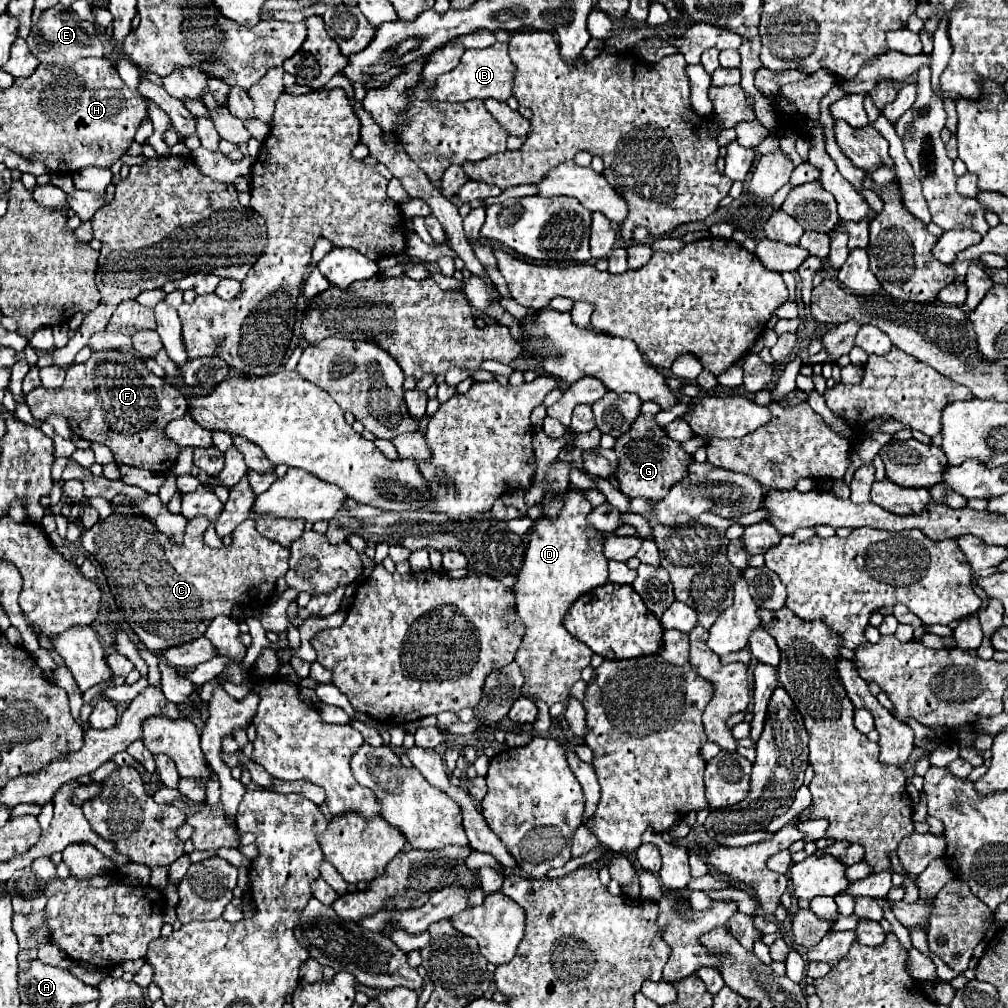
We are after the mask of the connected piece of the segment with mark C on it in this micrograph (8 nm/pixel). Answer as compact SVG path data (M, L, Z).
M112 513L104 521L100 519L92 529L88 529L82 535L84 549L94 555L94 559L100 563L110 591L114 595L114 601L118 609L122 611L126 623L130 629L140 637L140 641L150 649L152 653L158 653L162 649L168 649L172 645L182 645L188 641L194 641L196 637L202 637L208 629L210 621L216 615L230 615L232 607L252 607L258 609L268 603L268 599L276 593L276 579L284 577L288 571L288 559L290 549L276 545L274 541L268 541L266 537L260 537L254 529L254 521L246 519L234 529L234 539L226 547L210 549L204 543L204 531L208 528L209 521L204 517L190 519L184 529L184 541L174 543L170 537L160 533L148 519L138 515L126 515L126 513Z

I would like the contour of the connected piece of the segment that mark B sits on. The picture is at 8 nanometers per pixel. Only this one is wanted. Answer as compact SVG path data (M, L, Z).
M496 43L488 49L468 49L460 59L460 65L450 73L444 73L436 79L436 85L424 95L432 101L470 101L470 99L496 99L506 101L512 95L512 79L514 79L514 65L508 55L506 43Z

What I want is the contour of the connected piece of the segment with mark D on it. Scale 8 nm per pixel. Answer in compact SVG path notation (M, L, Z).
M572 487L566 493L564 507L556 519L536 521L530 533L524 569L514 585L518 617L526 623L524 639L516 651L516 663L526 679L522 695L536 695L548 705L566 703L570 699L568 689L580 679L580 671L590 665L592 657L592 649L582 641L576 641L562 623L572 601L608 581L608 559L602 553L604 539L602 533L586 521L590 511L592 505L586 499L586 493Z

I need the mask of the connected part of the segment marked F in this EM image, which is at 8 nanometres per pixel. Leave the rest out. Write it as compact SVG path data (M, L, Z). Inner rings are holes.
M94 351L84 365L68 367L62 387L40 387L36 395L38 399L34 399L34 393L26 395L36 421L44 421L52 413L64 415L76 435L106 445L118 465L132 465L152 473L172 471L178 449L164 437L164 427L188 411L188 401L182 391L148 371L134 351Z

